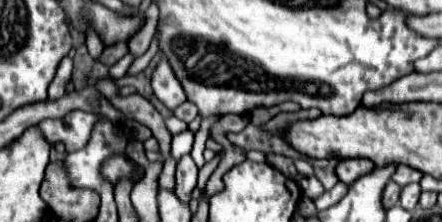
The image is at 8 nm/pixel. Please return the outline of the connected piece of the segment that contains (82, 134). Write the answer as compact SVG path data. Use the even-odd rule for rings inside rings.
M71 111L63 119L45 119L39 123L39 127L43 129L43 135L51 145L57 141L63 141L67 151L71 153L81 149L89 141L89 135L95 123L97 123L95 113Z

